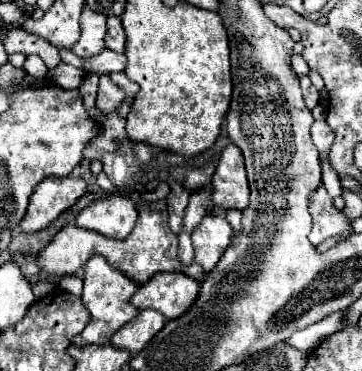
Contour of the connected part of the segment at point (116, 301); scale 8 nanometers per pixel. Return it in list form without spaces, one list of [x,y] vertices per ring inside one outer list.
[[[91,256],[91,260],[85,264],[85,286],[83,286],[83,304],[91,312],[91,322],[87,328],[73,338],[75,346],[87,346],[87,344],[107,344],[111,336],[127,324],[131,318],[139,314],[139,310],[129,302],[131,296],[137,292],[139,284],[129,280],[123,272],[109,266],[109,262],[103,256]]]

